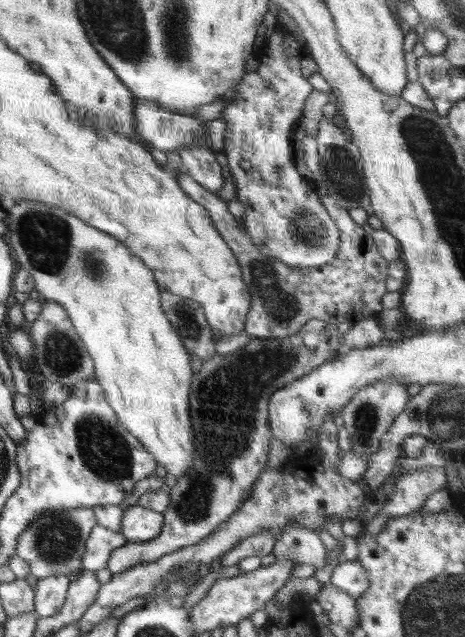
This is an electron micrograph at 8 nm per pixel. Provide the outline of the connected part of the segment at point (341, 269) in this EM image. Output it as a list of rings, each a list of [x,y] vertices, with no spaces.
[[[184,171],[176,176],[179,186],[196,200],[210,214],[212,225],[217,232],[225,239],[227,246],[237,257],[242,272],[243,282],[249,288],[250,305],[246,316],[244,331],[252,337],[279,338],[293,336],[301,330],[309,319],[319,319],[324,323],[339,324],[347,322],[353,326],[356,322],[376,317],[382,311],[381,299],[388,292],[386,280],[388,277],[388,262],[379,254],[374,238],[368,234],[360,224],[353,222],[348,210],[341,208],[337,201],[328,194],[323,197],[324,207],[339,229],[339,250],[331,263],[316,267],[293,267],[277,263],[273,258],[265,256],[256,246],[253,246],[249,235],[241,224],[229,213],[226,202],[217,194],[201,186],[194,178]]]

